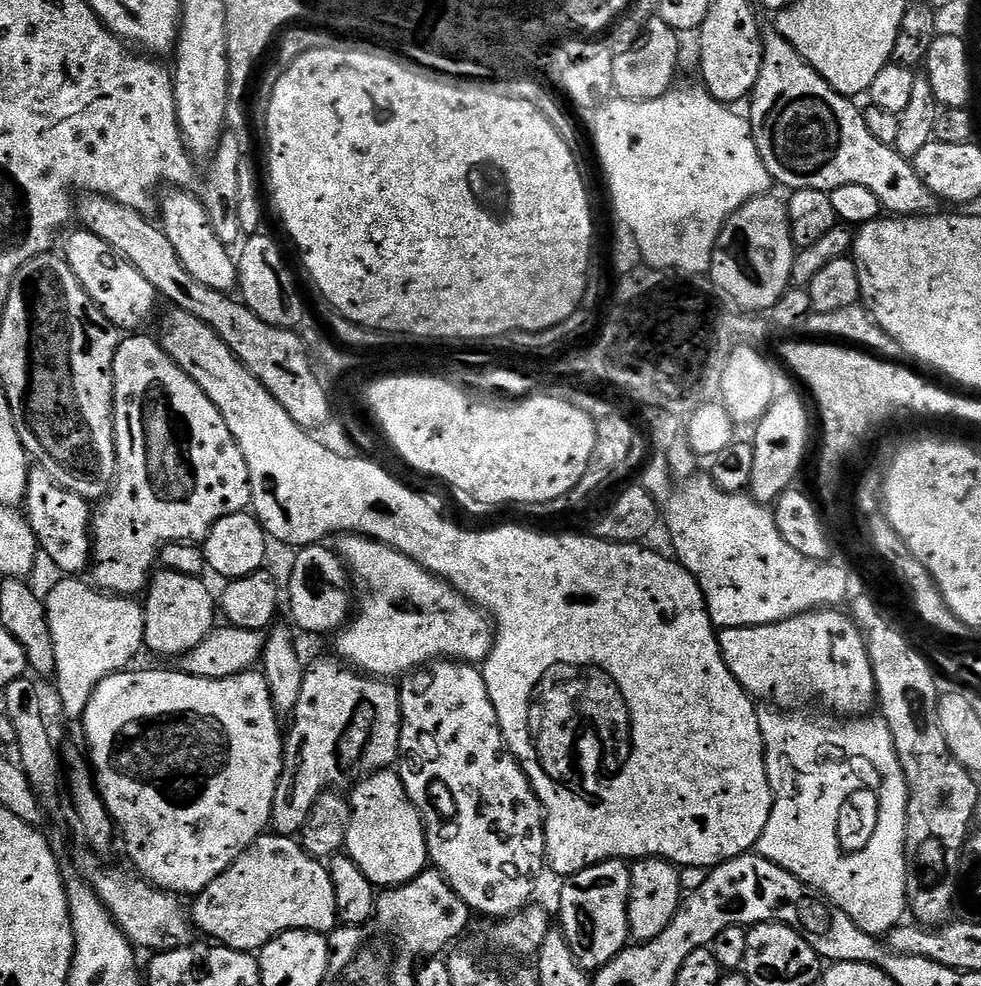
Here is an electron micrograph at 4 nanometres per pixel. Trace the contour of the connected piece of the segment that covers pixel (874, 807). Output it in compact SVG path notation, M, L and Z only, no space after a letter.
M780 710L771 711L759 713L760 729L764 739L766 774L772 787L773 798L770 822L766 822L766 830L762 830L762 838L758 845L759 855L782 866L782 870L794 874L803 884L809 884L814 891L821 892L831 904L850 914L853 922L862 930L866 930L866 934L877 938L887 937L888 933L905 919L910 908L908 902L908 779L902 770L902 762L896 752L888 723L882 718L875 718L876 720L848 718L840 722L844 724L835 724L832 720L815 720L812 716L785 714Z

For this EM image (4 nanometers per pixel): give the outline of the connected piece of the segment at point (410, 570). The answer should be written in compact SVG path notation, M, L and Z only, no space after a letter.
M348 534L341 540L344 541L338 547L338 555L358 589L358 607L335 637L335 655L345 665L377 678L400 678L425 664L445 658L473 666L487 660L496 644L496 630L484 609L476 607L459 590L435 576L433 572L427 572L418 562L389 544L370 540L359 534Z

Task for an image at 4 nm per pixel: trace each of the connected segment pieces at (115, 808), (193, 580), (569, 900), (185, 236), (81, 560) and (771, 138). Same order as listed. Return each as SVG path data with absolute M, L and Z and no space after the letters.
M125 670L116 672L112 676L108 676L102 681L90 694L89 704L85 708L82 717L82 725L84 724L84 740L88 743L87 755L90 757L91 767L94 769L94 780L100 790L100 797L104 799L104 805L108 807L109 814L112 819L116 821L116 827L119 835L124 836L124 840L128 843L128 856L132 859L132 864L137 868L135 871L139 873L143 879L147 880L149 884L154 884L163 892L169 894L179 894L184 898L192 898L201 892L206 886L210 886L210 882L214 882L214 878L218 878L236 861L239 856L246 851L256 840L265 835L266 829L269 827L272 819L272 804L278 798L278 789L282 784L282 777L284 776L284 753L286 751L286 740L282 735L282 728L280 732L281 717L276 711L276 707L272 704L272 695L268 689L268 683L264 677L263 671L253 670L250 672L243 672L237 676L230 678L222 678L221 680L211 680L205 676L191 676L179 670L173 672L132 672L133 670Z
M160 570L148 581L142 605L145 616L143 647L160 656L185 656L198 642L202 642L217 627L218 600L208 593L200 576L187 576L167 570Z
M602 860L586 870L567 877L563 881L564 889L560 892L560 923L558 928L565 936L570 950L576 956L576 963L581 969L595 970L613 960L624 951L630 940L628 931L628 899L632 885L631 867L623 860Z
M172 190L172 193L159 205L164 215L162 227L164 233L170 238L170 246L178 250L178 258L202 286L210 286L216 291L231 293L238 284L238 264L230 253L229 245L223 244L214 230L208 217L208 211L199 195L188 193L188 190Z
M39 466L33 467L28 473L28 492L25 494L23 507L28 507L26 519L36 536L36 542L41 553L52 559L56 568L61 568L64 574L84 574L93 563L92 555L92 513L89 501L78 494L58 486L46 470Z
M775 30L765 31L764 53L762 54L762 70L758 74L758 82L750 97L752 109L746 112L751 121L754 142L757 143L758 154L765 162L766 170L777 185L785 184L788 190L805 188L831 194L838 182L847 182L866 186L866 190L874 190L881 209L885 213L898 216L923 216L937 211L938 200L932 191L924 185L916 172L913 161L900 155L890 144L878 142L864 121L864 113L847 96L838 94L808 63L782 38Z

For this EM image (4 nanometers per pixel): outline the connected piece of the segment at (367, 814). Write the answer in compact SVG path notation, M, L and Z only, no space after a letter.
M385 770L364 777L351 789L350 803L352 821L348 831L346 854L360 867L362 874L366 874L366 878L373 886L379 886L384 890L395 888L397 884L410 882L419 872L429 867L428 838L424 834L424 820L416 805L408 797L408 792L400 780L399 771Z

